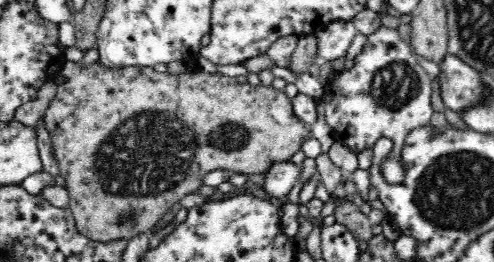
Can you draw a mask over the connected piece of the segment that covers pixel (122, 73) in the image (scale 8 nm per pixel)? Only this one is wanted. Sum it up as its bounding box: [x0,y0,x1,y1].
[43,60,311,240]

